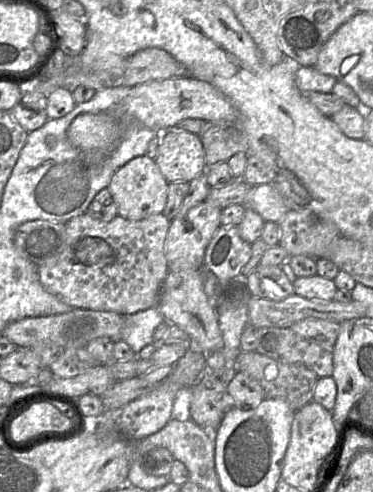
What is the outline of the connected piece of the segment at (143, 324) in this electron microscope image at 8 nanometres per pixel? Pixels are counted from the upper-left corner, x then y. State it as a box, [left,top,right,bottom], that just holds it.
[122,306,165,356]

